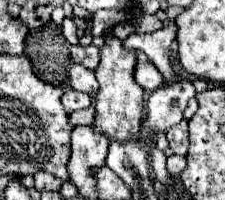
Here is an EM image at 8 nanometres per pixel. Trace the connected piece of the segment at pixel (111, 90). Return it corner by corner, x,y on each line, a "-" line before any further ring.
113,27
103,31
105,45
101,47
99,65
95,69
99,81
99,93
95,97
95,131
105,133
109,139
127,139
135,137
135,129
139,129
139,117
143,117
145,105
145,91
135,81
135,65
137,65
137,51
125,51
123,41
113,35

